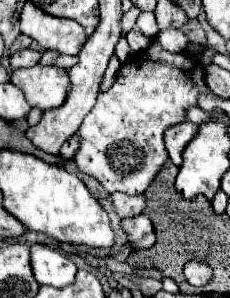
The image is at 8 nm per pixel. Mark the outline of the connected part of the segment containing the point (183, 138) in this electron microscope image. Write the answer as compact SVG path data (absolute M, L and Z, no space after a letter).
M191 121L177 123L171 129L167 129L167 133L165 133L165 147L169 151L169 159L177 167L181 167L181 163L183 163L181 153L189 145L189 141L193 141L193 137L197 135L197 129L199 129L199 125L191 123Z

